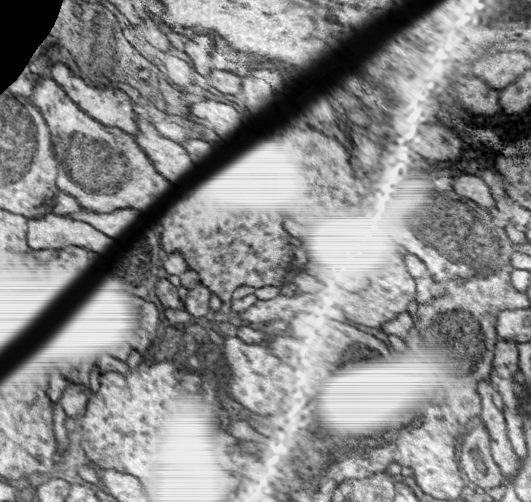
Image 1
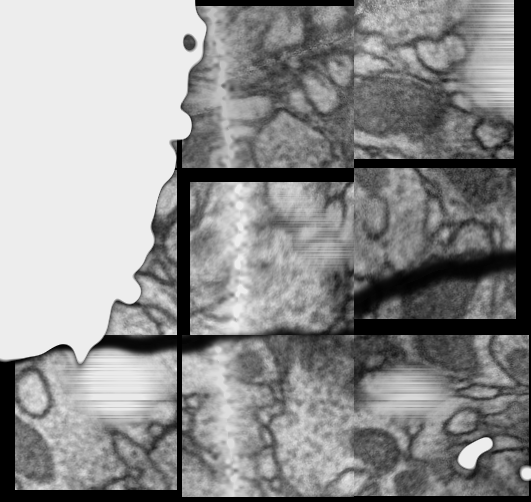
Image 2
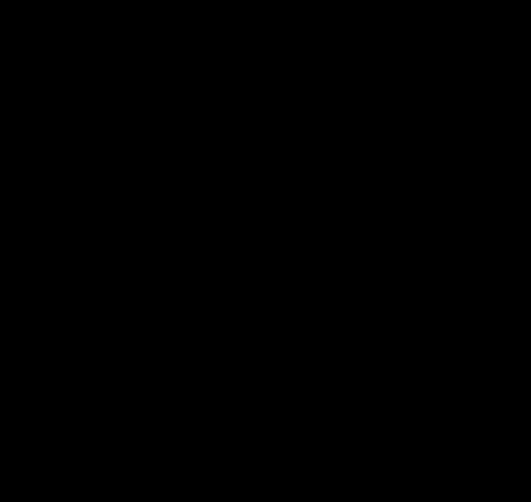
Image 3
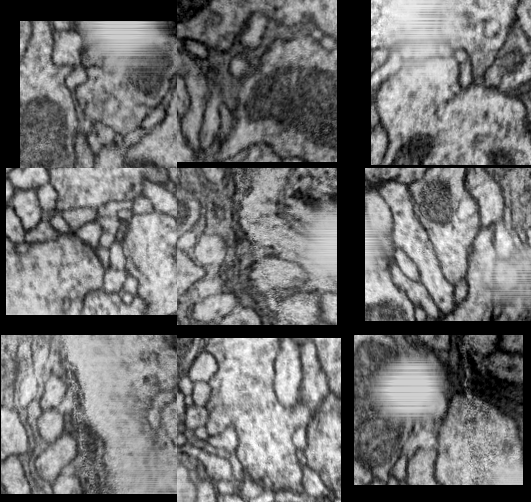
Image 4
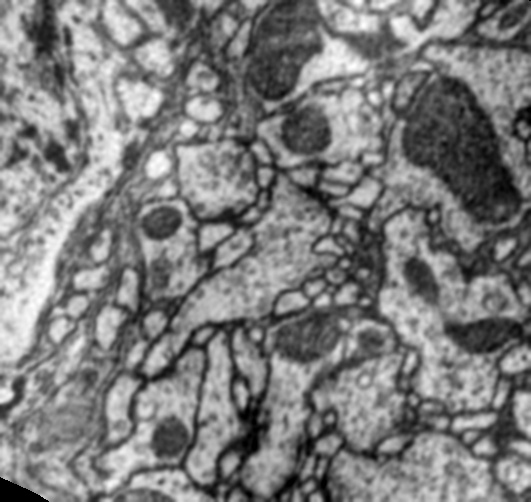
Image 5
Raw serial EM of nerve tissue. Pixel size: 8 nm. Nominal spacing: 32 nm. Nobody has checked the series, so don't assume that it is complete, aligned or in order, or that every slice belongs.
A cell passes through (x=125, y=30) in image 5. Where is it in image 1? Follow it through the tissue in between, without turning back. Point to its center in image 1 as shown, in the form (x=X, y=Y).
(x=496, y=70)

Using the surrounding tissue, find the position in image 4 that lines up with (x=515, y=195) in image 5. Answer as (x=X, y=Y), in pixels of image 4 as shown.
(x=258, y=111)

